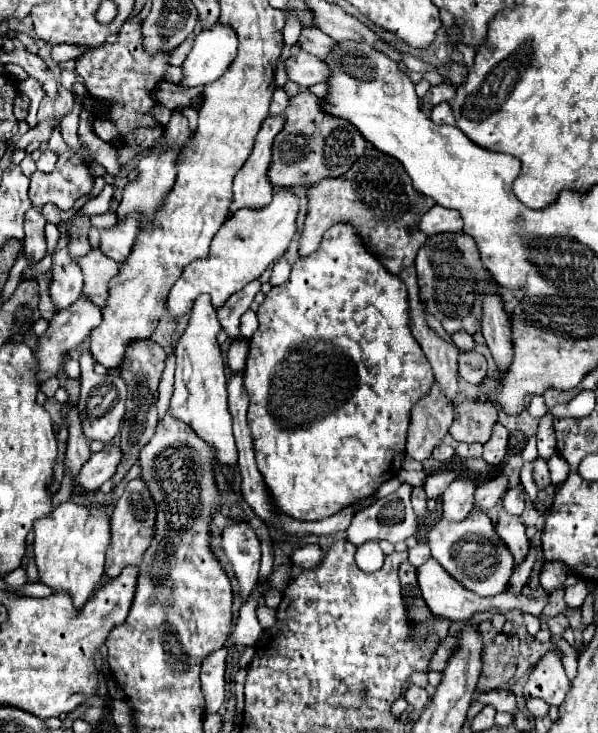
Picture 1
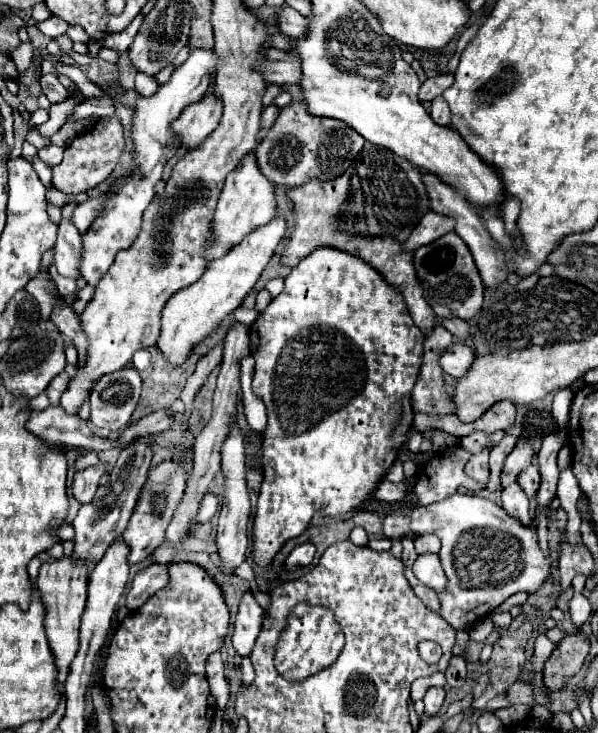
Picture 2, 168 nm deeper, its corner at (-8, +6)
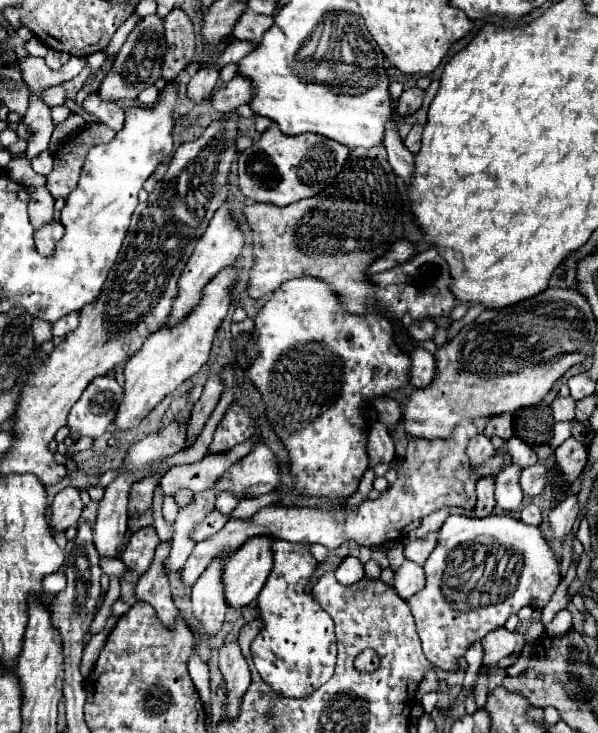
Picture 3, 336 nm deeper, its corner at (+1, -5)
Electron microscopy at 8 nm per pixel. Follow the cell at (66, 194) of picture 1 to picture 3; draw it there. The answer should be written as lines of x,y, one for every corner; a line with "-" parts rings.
92,123
92,125
82,127
64,145
58,147
58,151
54,153
54,169
46,177
48,179
46,189
52,193
54,199
58,199
58,197
66,199
74,191
78,177
84,169
88,151
98,143
112,141
114,135
116,135
116,131
110,129
108,125

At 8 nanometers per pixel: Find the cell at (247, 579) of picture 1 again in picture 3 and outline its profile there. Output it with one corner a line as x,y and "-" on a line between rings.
226,641
220,647
218,661
220,661
220,671
224,675
224,681
226,681
226,691
228,691
228,705
226,705
224,715
234,717
238,715
240,697
250,685
250,669
236,641

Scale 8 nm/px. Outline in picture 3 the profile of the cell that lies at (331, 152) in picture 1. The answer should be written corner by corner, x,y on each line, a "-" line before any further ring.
272,123
260,141
254,141
250,149
238,155
238,185
244,197
260,203
290,205
298,199
306,199
324,191
338,175
348,159
348,147
326,139
324,135
286,135
276,123

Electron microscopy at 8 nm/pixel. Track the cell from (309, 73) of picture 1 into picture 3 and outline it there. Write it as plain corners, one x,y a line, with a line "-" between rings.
236,75
232,81
228,81
226,85
222,85
214,95
212,95
212,105
220,111
220,113
228,113
238,109
244,103
250,103
254,95
254,87
250,83
250,79

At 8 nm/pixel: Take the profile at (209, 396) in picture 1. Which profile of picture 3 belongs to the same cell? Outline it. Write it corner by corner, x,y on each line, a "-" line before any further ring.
222,555
214,557
210,567
198,577
198,581
192,587
192,609
194,609
196,619
202,621
202,629
198,631
200,643
196,647
196,653
206,663
210,659
206,639
220,631
226,609
228,609
228,603
224,597
224,583
222,583
224,561
226,561
226,557
222,557

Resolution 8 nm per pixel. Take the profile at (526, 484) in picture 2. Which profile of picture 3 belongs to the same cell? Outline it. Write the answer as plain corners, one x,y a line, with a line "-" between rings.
536,463
534,467
526,467
520,475
520,489
522,489
524,497
534,497
534,495
542,493
546,483
548,483
546,467
540,463

